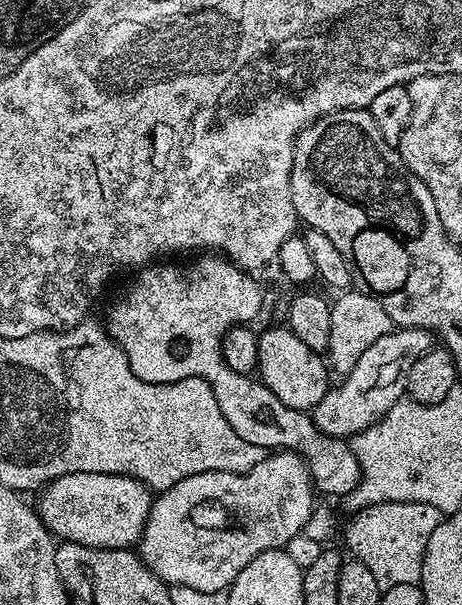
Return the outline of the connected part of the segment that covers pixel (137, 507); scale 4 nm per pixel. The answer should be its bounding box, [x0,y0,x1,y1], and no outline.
[38,472,153,550]

